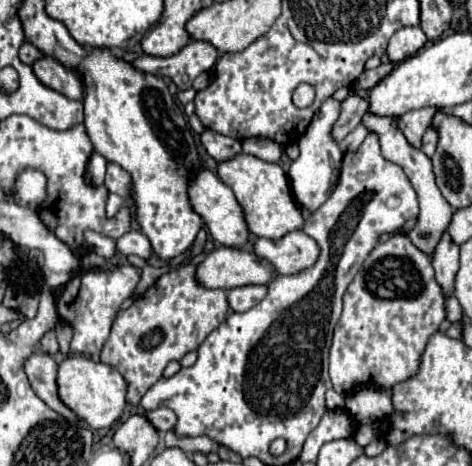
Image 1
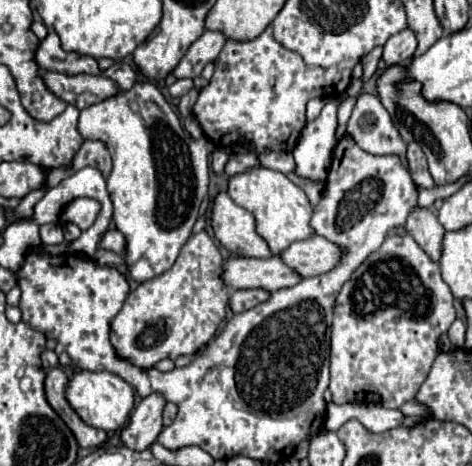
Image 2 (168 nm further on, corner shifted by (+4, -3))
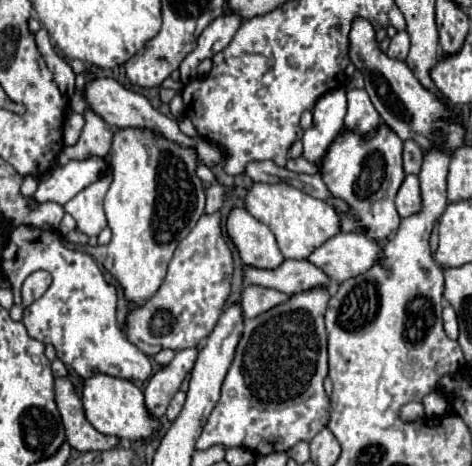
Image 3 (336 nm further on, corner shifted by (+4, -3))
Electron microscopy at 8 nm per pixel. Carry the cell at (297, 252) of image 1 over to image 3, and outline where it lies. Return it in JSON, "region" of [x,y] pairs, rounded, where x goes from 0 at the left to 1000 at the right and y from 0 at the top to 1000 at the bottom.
{"region":[[[718,498],[667,532],[650,558],[680,575],[701,601],[727,605],[778,584],[803,545],[807,528],[773,502]]]}

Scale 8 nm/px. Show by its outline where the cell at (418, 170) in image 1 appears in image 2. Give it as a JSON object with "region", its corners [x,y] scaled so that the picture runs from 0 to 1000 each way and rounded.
{"region":[[[765,197],[756,206],[748,245],[735,262],[735,288],[744,288],[765,322],[782,330],[841,330],[854,352],[862,352],[862,309],[850,300],[824,240],[811,232],[799,206],[778,197]]]}

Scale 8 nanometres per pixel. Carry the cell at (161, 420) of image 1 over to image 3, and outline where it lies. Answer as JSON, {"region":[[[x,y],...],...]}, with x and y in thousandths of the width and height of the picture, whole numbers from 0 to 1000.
{"region":[[[379,837],[379,841],[367,850],[367,858],[362,858],[358,876],[354,876],[354,888],[350,888],[350,897],[367,906],[367,901],[379,893],[379,884],[383,884],[388,867],[392,867],[392,841],[383,841],[383,837]]]}

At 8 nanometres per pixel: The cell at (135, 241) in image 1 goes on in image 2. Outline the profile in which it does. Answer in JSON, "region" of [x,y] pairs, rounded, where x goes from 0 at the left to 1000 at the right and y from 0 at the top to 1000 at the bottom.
{"region":[[[231,489],[218,502],[218,511],[214,511],[214,532],[239,536],[248,545],[261,545],[261,536],[265,536],[265,511],[261,511],[261,502],[252,494],[244,494],[244,489]]]}

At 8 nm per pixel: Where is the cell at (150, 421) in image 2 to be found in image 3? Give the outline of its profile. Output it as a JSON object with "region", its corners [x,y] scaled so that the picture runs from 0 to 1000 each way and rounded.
{"region":[[[417,747],[379,751],[358,785],[350,785],[316,811],[316,824],[307,833],[307,871],[324,897],[345,897],[367,845],[379,837],[388,811],[409,794],[413,768]]]}

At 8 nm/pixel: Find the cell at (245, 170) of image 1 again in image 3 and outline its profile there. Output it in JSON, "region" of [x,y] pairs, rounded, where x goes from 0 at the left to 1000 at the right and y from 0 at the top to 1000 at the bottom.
{"region":[[[540,391],[519,416],[519,451],[574,489],[591,524],[591,536],[604,554],[629,554],[629,558],[650,554],[676,524],[684,524],[689,515],[697,515],[718,498],[718,468],[706,442],[655,421],[650,412],[608,391],[587,395]]]}

